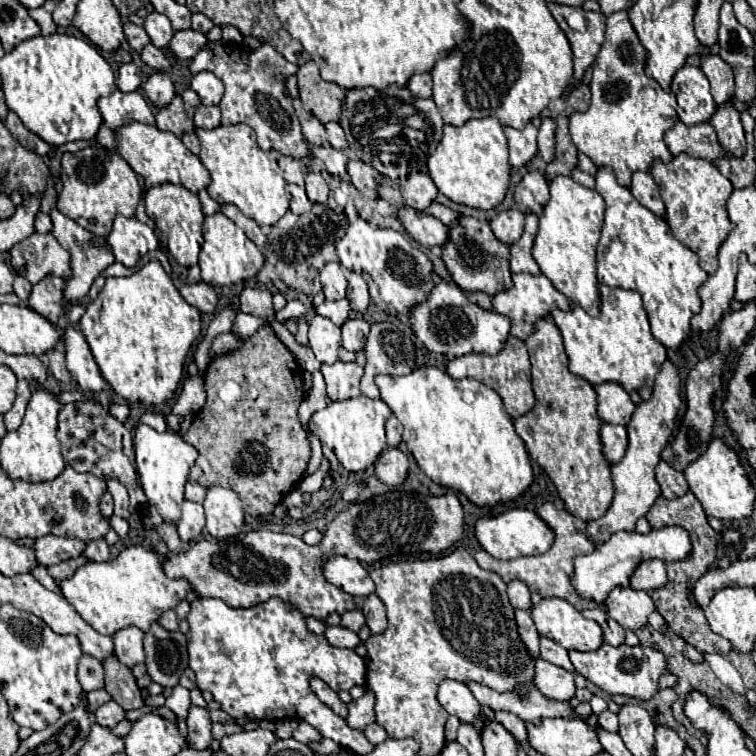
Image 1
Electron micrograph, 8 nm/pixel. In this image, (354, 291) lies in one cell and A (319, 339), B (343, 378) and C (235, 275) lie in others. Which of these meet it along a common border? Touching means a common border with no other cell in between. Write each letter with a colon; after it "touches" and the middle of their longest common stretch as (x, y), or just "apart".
A: apart
B: apart
C: apart

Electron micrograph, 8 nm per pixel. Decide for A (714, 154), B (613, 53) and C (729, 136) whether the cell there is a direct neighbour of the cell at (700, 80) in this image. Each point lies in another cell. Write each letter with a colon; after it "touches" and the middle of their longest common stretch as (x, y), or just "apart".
A: touches (693, 124)
B: touches (676, 104)
C: touches (713, 113)

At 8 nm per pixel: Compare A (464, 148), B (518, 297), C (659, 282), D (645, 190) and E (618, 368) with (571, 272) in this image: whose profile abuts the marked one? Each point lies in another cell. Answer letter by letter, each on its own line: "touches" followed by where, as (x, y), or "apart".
A: apart
B: touches (557, 288)
C: touches (600, 233)
D: apart
E: touches (599, 304)

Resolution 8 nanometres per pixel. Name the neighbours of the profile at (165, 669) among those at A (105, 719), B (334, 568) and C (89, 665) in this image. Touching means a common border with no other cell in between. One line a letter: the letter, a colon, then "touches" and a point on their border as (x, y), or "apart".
A: apart
B: apart
C: apart

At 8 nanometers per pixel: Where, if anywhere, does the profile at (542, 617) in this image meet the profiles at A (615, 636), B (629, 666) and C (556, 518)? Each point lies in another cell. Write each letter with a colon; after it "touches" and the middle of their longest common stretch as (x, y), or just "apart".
A: touches (596, 622)
B: touches (586, 651)
C: touches (565, 599)

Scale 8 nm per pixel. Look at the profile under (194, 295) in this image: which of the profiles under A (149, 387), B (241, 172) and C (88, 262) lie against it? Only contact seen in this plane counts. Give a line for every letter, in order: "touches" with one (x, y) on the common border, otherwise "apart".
A: touches (187, 302)
B: apart
C: apart

